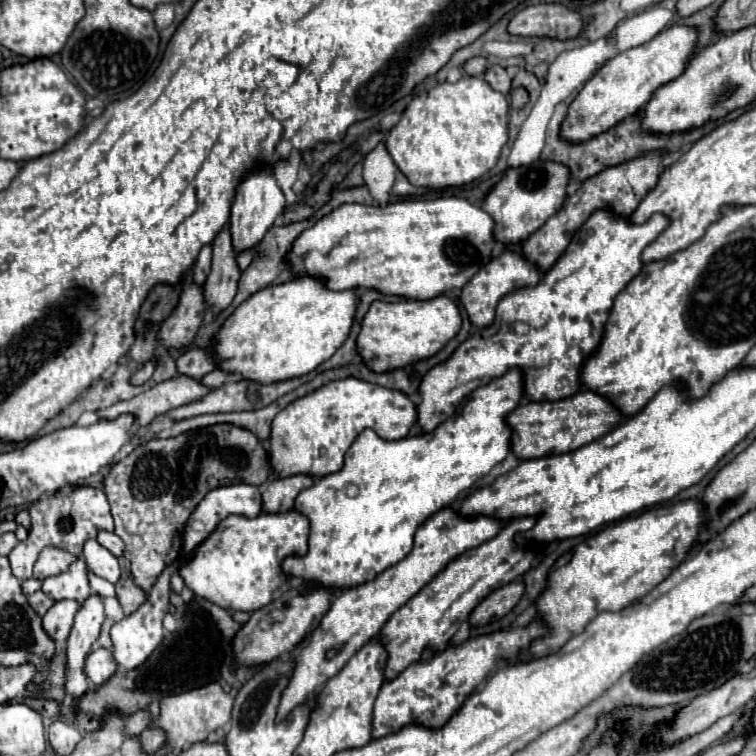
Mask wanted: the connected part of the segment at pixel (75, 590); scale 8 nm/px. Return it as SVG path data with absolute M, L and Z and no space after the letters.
M78 557L64 573L52 575L44 579L42 591L50 595L54 601L60 599L78 599L86 601L92 595L92 587L88 583L88 567L82 557Z

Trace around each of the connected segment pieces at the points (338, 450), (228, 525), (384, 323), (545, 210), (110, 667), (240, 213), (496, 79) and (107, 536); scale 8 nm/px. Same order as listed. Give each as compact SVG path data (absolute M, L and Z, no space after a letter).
M346 377L346 379L330 381L330 383L322 385L318 391L304 395L304 397L296 399L294 403L290 403L288 407L284 407L272 421L272 435L270 435L270 451L268 453L270 453L270 461L274 465L274 471L280 477L290 477L290 475L302 473L302 475L320 479L324 475L330 475L330 473L342 469L342 459L344 459L346 451L350 449L354 439L364 429L376 431L376 435L380 435L382 439L404 439L412 431L416 421L418 421L418 409L408 399L406 393L402 393L398 389L388 389L388 387L368 383L364 379Z
M300 511L262 513L254 519L242 515L226 517L216 531L196 549L194 557L180 569L180 575L198 597L224 609L256 611L272 601L272 595L290 581L282 569L286 557L304 557L308 551L310 521Z
M440 295L430 301L414 301L414 299L404 299L396 303L374 301L362 321L362 331L356 339L358 353L364 357L364 363L372 371L376 373L392 371L436 355L460 331L460 327L462 327L460 307L446 295Z
M534 161L530 167L512 167L486 195L482 209L496 221L494 235L502 243L526 241L546 219L560 211L566 201L566 185L570 181L570 169L556 161Z
M98 649L92 651L86 659L86 675L94 687L100 687L106 683L118 669L118 663L110 649Z
M260 169L244 177L244 181L238 185L236 199L232 205L232 217L230 217L230 235L234 239L234 251L242 253L246 249L254 249L266 233L274 227L278 217L286 209L286 199L280 187L276 185L272 169Z
M490 65L490 67L486 69L486 73L484 73L484 79L490 83L492 89L496 89L496 91L500 91L500 93L504 93L504 95L510 93L510 77L508 77L508 73L506 73L504 67L500 67L500 65Z
M100 531L96 539L98 539L98 543L100 543L102 547L106 547L112 555L116 555L116 557L122 557L122 555L124 555L124 543L122 543L122 539L120 539L116 533Z

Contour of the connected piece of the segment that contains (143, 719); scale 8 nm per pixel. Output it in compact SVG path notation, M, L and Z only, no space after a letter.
M138 711L136 715L132 715L132 717L126 721L126 725L124 725L124 735L126 735L126 737L136 737L136 735L140 735L140 733L144 731L144 727L148 725L150 719L152 719L152 717L150 717L148 711Z

